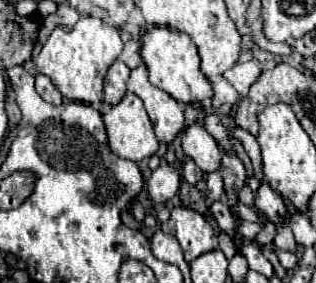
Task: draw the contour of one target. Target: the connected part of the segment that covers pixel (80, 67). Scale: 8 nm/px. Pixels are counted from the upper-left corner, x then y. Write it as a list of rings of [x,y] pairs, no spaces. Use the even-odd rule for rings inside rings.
[[[82,16],[72,28],[54,28],[52,34],[48,36],[46,44],[42,46],[38,58],[36,58],[36,68],[40,74],[48,76],[60,94],[68,100],[84,102],[88,106],[94,106],[100,110],[102,104],[102,84],[106,70],[110,64],[120,56],[122,52],[122,40],[120,40],[120,30],[104,24],[98,18],[92,16]]]

